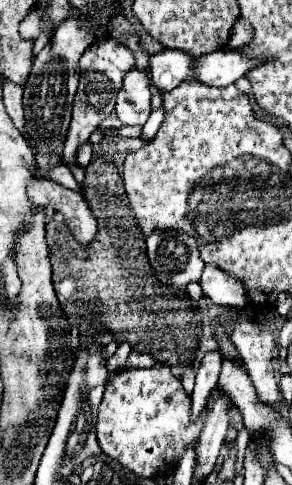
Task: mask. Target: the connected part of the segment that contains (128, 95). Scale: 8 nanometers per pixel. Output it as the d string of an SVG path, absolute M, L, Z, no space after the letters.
M130 68L118 92L115 110L122 124L144 124L150 116L150 80L146 70Z

